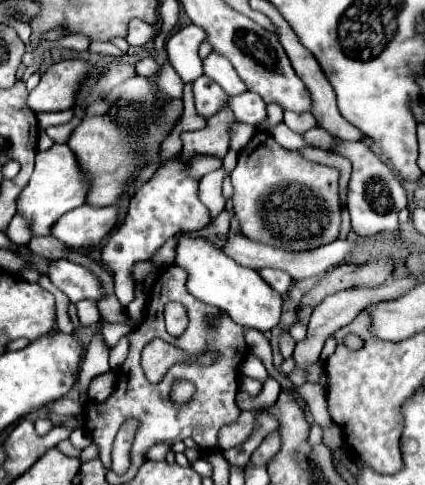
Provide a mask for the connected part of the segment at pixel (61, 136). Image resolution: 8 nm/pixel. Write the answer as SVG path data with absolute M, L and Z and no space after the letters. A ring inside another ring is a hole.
M73 118L69 124L61 124L61 126L53 126L53 128L47 128L47 136L53 140L53 142L67 142L69 134L79 126L79 118Z

